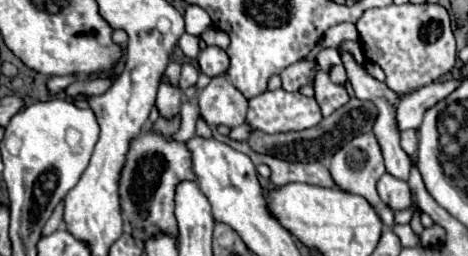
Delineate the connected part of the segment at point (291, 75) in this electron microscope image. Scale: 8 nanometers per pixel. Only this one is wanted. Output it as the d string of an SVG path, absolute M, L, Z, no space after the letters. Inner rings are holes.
M299 61L281 71L281 81L285 91L299 91L301 85L313 85L315 81L315 61Z

